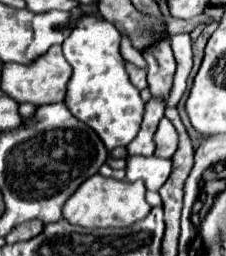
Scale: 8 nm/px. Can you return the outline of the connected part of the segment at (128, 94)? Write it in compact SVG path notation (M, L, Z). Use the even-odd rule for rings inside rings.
M84 16L62 44L64 56L72 66L64 104L78 120L100 136L108 152L116 146L128 146L134 140L144 112L144 102L138 94L138 88L132 86L124 70L118 44L120 32L114 28L114 24L94 16Z

